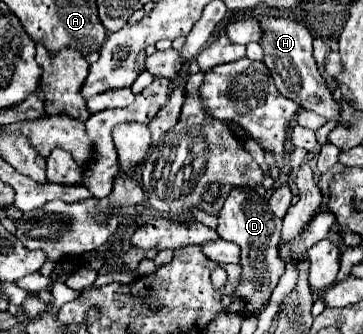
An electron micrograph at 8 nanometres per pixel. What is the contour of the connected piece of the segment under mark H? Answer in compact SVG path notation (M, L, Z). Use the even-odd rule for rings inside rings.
M261 17L259 23L263 27L263 37L259 41L259 45L265 51L263 63L271 71L279 93L285 95L287 99L293 99L303 109L315 111L327 119L339 117L339 105L333 101L331 91L327 89L325 79L321 77L319 67L313 59L313 47L311 47L313 37L307 31L307 27L303 27L291 19L283 19L283 17Z

